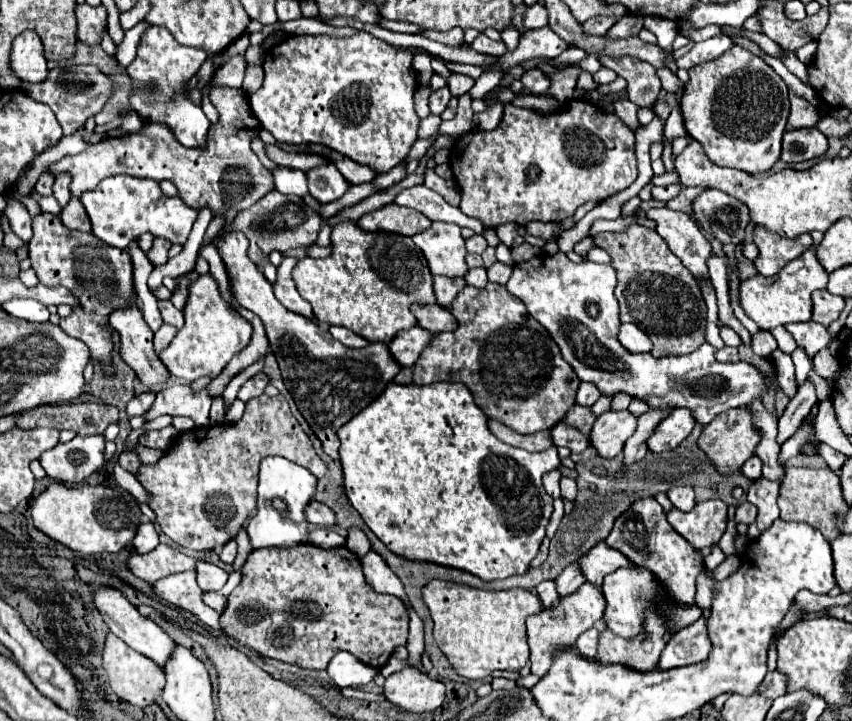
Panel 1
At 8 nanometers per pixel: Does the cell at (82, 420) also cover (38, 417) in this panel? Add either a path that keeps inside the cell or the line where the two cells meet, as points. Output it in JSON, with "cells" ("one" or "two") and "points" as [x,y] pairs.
{"cells":"one","points":[[59,411]]}

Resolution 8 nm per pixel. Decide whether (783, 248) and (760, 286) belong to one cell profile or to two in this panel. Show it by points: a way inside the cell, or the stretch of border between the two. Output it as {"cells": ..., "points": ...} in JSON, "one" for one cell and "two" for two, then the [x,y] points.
{"cells":"two","points":[[758,274],[764,277],[773,277],[786,266],[786,263],[801,257],[813,244],[810,233]]}

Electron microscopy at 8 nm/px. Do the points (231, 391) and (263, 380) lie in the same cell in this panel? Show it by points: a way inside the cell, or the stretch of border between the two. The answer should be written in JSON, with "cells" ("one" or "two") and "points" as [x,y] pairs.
{"cells":"two","points":[[237,398],[239,390],[242,388],[242,385],[248,379],[250,379],[250,377],[253,377],[256,373],[258,373],[258,371],[262,370]]}

